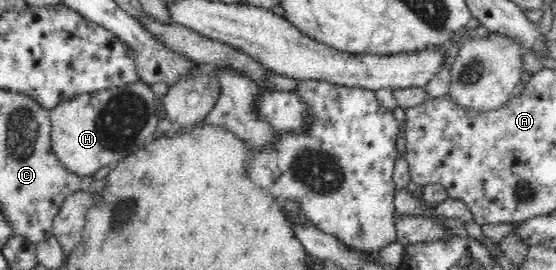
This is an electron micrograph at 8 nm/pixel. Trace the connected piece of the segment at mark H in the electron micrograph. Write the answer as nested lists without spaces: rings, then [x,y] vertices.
[[[143,81],[105,88],[92,94],[81,94],[75,99],[61,102],[50,111],[52,151],[58,156],[61,165],[73,175],[93,177],[104,166],[114,166],[129,154],[150,143],[161,117],[157,99],[150,85]]]

